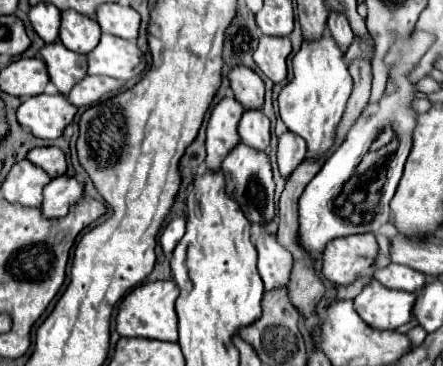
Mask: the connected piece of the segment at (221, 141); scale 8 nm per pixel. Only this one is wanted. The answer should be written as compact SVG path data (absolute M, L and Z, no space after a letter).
M225 96L213 110L207 124L207 168L219 170L223 158L241 140L237 124L241 120L243 106L235 102L235 96Z

